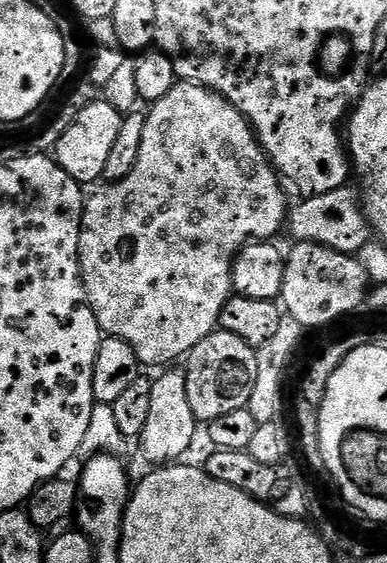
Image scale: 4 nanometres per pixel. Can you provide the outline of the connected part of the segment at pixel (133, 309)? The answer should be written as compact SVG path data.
M180 81L162 99L151 102L144 119L142 131L142 147L138 147L138 159L130 171L120 181L105 184L105 189L97 188L96 194L89 196L84 202L84 218L80 220L80 274L84 280L84 290L88 296L90 307L100 324L101 334L126 339L130 347L134 347L134 355L138 355L141 366L160 365L168 367L179 359L187 358L188 352L202 339L217 332L222 315L222 307L226 307L229 297L233 296L232 264L245 245L253 239L268 241L276 232L283 230L290 208L283 184L272 167L264 148L257 141L252 131L252 124L222 95L213 89L195 85L189 81Z

